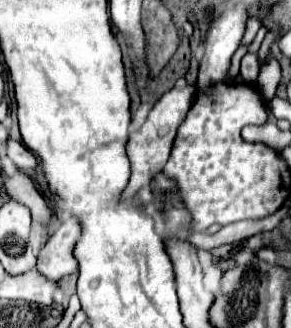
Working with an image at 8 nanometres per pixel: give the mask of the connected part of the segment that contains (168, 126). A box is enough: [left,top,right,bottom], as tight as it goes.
[121,85,195,201]

